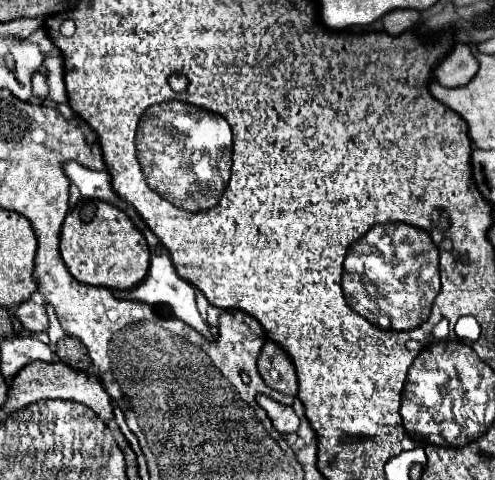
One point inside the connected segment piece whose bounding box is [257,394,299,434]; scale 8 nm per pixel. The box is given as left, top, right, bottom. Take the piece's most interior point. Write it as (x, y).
(283, 417)

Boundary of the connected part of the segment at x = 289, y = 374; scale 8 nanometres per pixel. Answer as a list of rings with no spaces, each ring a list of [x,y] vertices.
[[[267,340],[265,346],[261,348],[257,366],[259,366],[261,378],[269,388],[291,394],[291,396],[297,394],[295,366],[279,344],[275,344],[273,340]]]

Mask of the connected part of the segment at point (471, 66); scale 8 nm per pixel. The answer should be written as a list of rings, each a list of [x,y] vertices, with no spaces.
[[[457,42],[451,54],[447,54],[447,58],[435,66],[433,78],[445,88],[457,88],[467,84],[475,76],[477,68],[479,66],[471,54],[471,48],[463,42]]]

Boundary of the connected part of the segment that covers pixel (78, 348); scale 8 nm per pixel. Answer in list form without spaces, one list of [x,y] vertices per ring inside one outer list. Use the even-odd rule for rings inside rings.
[[[63,338],[59,344],[57,344],[57,352],[61,362],[65,362],[67,366],[71,366],[73,370],[81,370],[85,372],[91,364],[91,358],[87,356],[87,348],[81,344],[81,340],[77,338]]]

